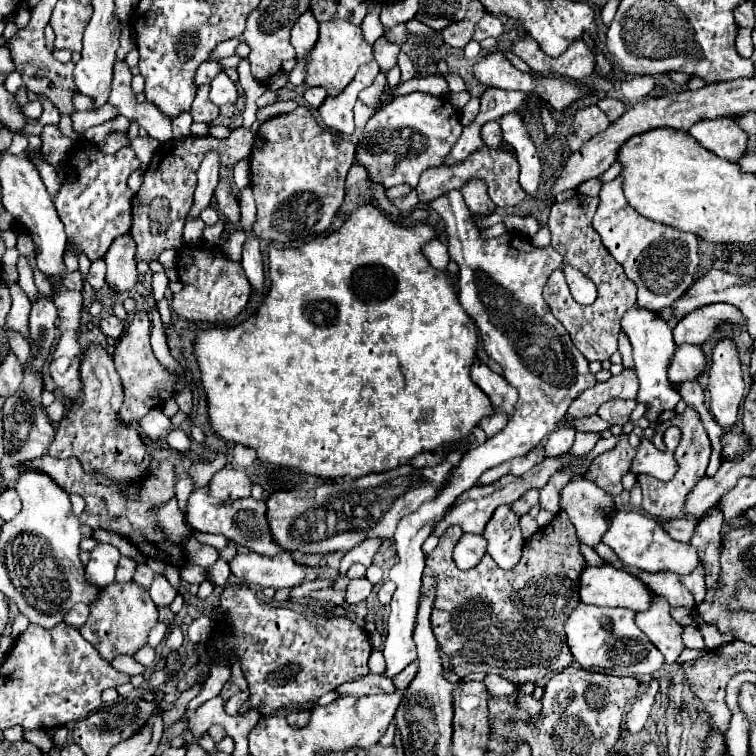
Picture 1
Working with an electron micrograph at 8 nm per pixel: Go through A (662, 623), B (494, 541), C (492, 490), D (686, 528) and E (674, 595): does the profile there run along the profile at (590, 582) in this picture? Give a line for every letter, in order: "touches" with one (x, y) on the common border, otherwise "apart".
A: touches (647, 606)
B: apart
C: apart
D: apart
E: touches (638, 578)

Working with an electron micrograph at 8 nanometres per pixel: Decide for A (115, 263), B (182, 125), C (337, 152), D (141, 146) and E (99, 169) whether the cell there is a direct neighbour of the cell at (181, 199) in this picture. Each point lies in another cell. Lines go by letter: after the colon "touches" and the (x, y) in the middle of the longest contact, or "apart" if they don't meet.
A: touches (135, 246)
B: touches (181, 137)
C: touches (252, 145)
D: touches (152, 156)
E: touches (131, 213)

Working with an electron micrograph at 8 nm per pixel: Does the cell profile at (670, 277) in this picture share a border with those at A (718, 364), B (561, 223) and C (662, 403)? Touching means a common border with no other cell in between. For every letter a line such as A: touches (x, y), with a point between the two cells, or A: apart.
A: apart
B: touches (611, 254)
C: touches (647, 308)

